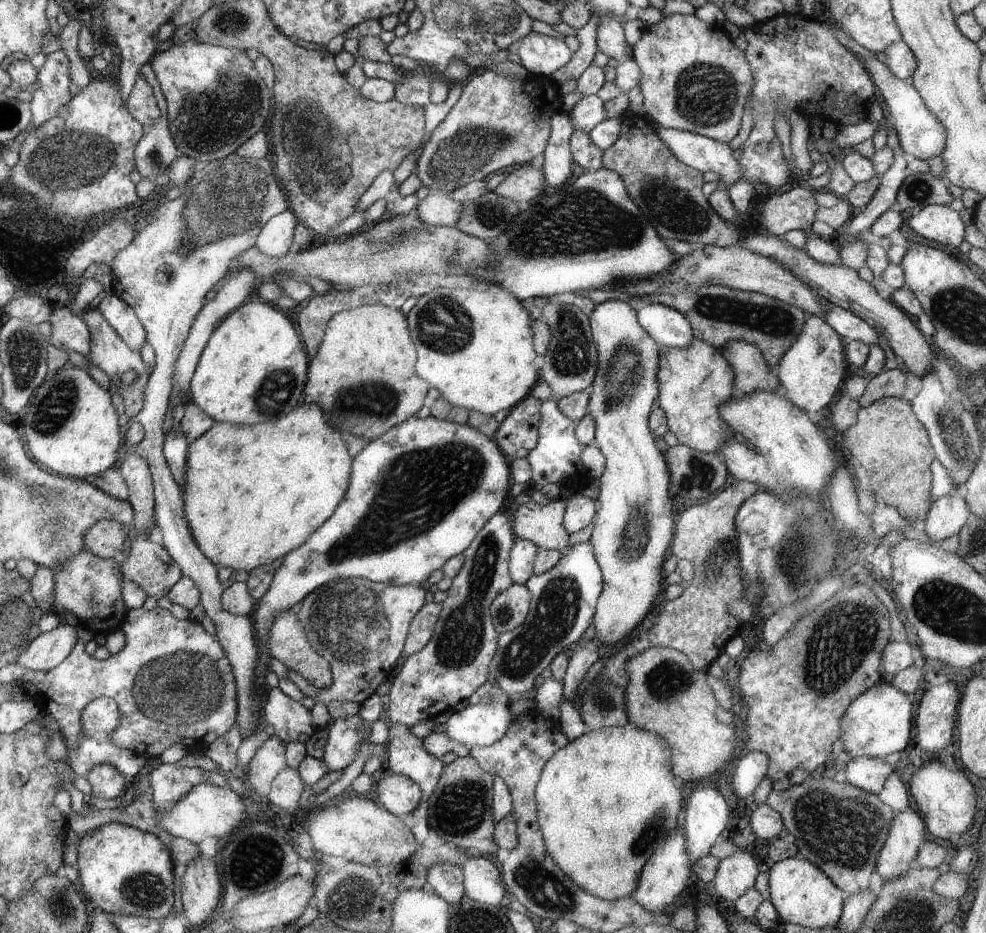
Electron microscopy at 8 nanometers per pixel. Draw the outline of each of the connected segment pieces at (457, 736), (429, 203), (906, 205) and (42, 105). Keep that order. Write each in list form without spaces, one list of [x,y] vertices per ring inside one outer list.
[[[489,702],[479,706],[469,706],[463,710],[453,710],[441,718],[445,722],[445,734],[467,748],[481,746],[487,748],[501,740],[509,730],[513,718],[509,712],[511,704]]]
[[[425,196],[423,200],[419,200],[419,206],[415,208],[415,214],[423,222],[445,228],[453,228],[459,222],[461,212],[463,204],[449,196]]]
[[[927,174],[907,176],[897,190],[897,210],[909,212],[909,210],[923,210],[925,206],[947,206],[955,198],[947,192],[947,182],[943,178]]]
[[[57,50],[45,56],[45,64],[37,70],[37,82],[41,82],[41,86],[33,92],[29,102],[33,118],[27,130],[35,130],[47,120],[53,120],[57,116],[57,108],[69,104],[73,98],[69,68],[71,66],[65,52]]]

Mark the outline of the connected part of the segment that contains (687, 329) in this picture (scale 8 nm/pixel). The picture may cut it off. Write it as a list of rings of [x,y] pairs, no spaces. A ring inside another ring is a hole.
[[[647,304],[637,310],[637,320],[639,326],[649,336],[653,336],[655,344],[659,346],[659,352],[691,346],[691,324],[687,316],[683,316],[683,312],[677,312],[677,308],[669,308],[665,304]]]

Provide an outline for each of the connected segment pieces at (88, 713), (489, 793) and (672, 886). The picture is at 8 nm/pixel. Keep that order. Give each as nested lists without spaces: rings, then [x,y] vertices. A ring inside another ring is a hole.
[[[99,698],[99,700],[93,700],[91,704],[87,704],[87,708],[81,714],[83,738],[75,744],[75,748],[67,750],[67,764],[71,766],[75,776],[85,778],[91,768],[97,768],[101,764],[113,766],[115,770],[119,770],[123,776],[129,776],[129,778],[135,778],[145,770],[145,766],[147,766],[145,756],[137,756],[135,752],[113,744],[113,732],[117,732],[119,724],[121,724],[121,712],[119,712],[119,706],[115,700]]]
[[[471,756],[457,758],[445,766],[437,790],[427,804],[427,822],[453,848],[473,848],[475,852],[499,854],[495,846],[493,820],[493,776],[487,774]]]
[[[679,824],[677,828],[669,828],[665,840],[653,850],[651,858],[641,868],[637,890],[629,898],[633,898],[633,902],[637,902],[649,914],[665,914],[665,908],[671,906],[685,888],[689,880],[689,872],[691,872],[691,860],[685,852],[685,834],[681,832],[681,824]]]

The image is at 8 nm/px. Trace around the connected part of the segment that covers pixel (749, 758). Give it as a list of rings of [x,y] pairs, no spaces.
[[[747,752],[735,762],[731,784],[737,794],[737,802],[753,794],[757,784],[767,776],[767,768],[769,756],[765,752]]]

